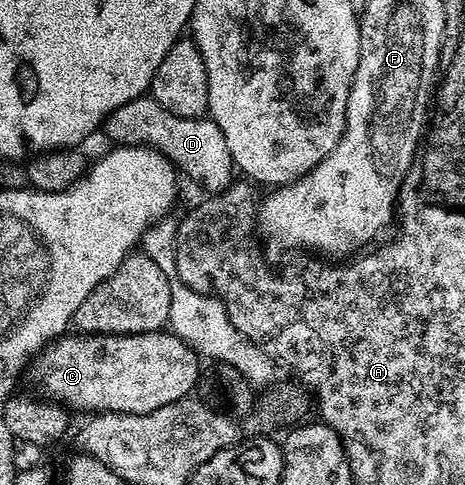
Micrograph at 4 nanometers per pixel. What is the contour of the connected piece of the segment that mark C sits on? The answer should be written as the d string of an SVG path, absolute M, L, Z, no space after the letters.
M169 330L127 336L70 335L63 334L57 340L51 340L28 368L31 382L38 384L38 392L49 401L70 410L79 408L85 414L123 412L143 416L152 410L160 410L160 406L168 406L168 402L187 399L195 391L200 375L200 357Z

